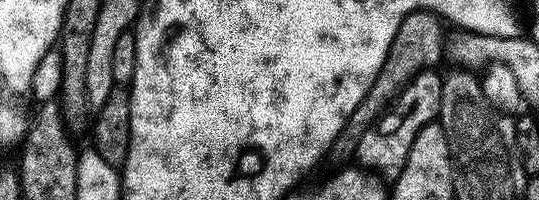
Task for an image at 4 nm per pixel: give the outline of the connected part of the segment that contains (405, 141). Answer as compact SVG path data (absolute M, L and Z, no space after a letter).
M426 70L419 73L410 84L406 84L396 103L382 115L374 127L368 128L359 137L356 163L370 173L400 172L407 162L407 154L411 154L411 142L415 142L415 134L419 134L423 126L434 123L441 115L442 83L442 74L437 73L437 70Z

